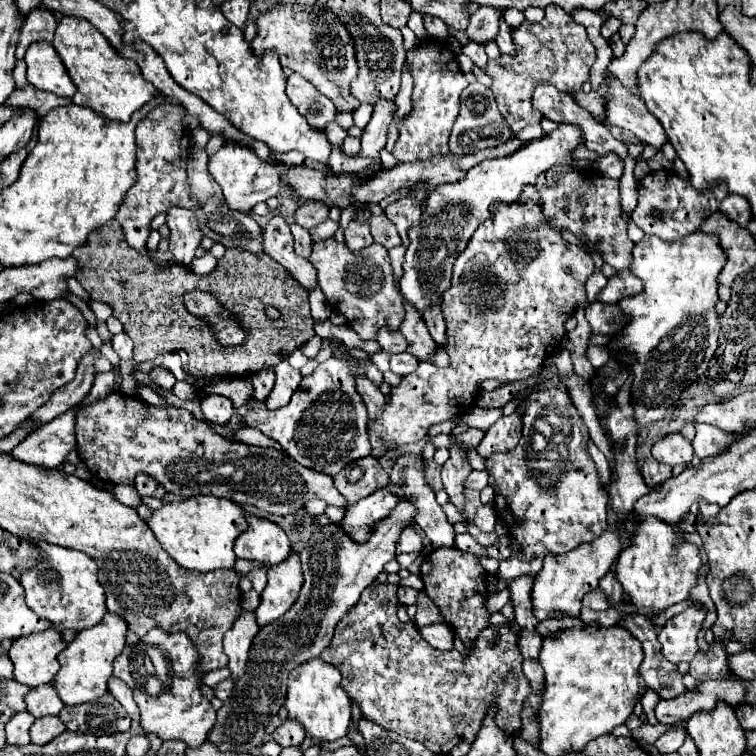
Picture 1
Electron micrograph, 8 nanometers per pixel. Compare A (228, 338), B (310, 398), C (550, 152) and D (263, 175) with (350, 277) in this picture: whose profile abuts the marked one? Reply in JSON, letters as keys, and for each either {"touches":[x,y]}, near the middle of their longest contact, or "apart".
{"A":"apart","B":"apart","C":{"touches":[400,292]},"D":"apart"}

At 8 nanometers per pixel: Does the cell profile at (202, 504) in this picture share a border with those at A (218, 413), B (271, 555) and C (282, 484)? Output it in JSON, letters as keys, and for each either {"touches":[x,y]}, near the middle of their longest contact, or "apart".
{"A":"apart","B":{"touches":[239,535]},"C":{"touches":[213,495]}}

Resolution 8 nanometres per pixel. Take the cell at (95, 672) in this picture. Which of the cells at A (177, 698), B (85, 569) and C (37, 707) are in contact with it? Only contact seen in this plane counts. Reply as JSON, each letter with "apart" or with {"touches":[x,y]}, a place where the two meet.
{"A":{"touches":[116,657]},"B":{"touches":[94,625]},"C":{"touches":[56,695]}}

